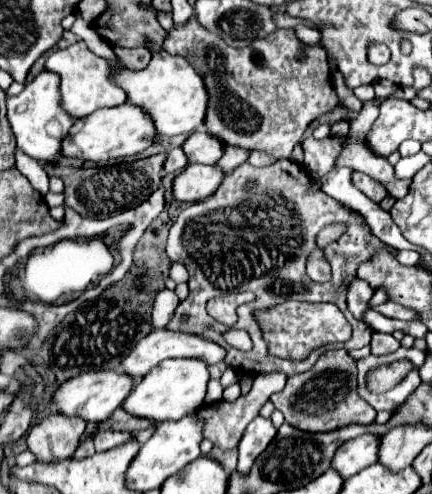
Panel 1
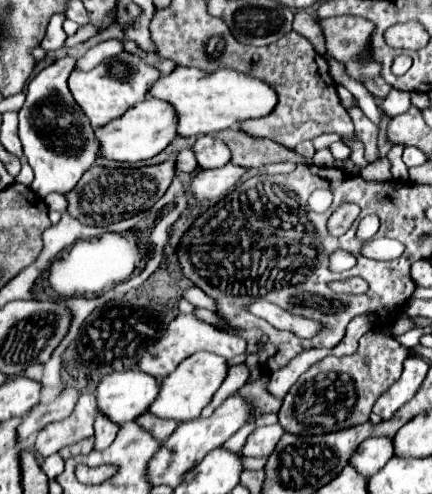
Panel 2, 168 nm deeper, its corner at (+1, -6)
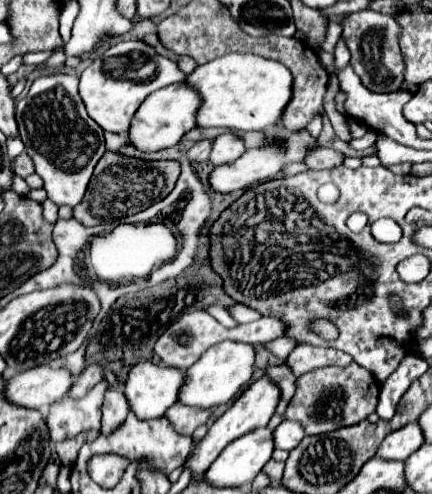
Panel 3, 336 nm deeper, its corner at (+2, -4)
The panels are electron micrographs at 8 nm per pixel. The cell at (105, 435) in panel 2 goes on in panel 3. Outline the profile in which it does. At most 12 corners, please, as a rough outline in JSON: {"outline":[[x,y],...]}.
{"outline":[[107,390],[101,434],[117,430],[127,414],[125,396]]}

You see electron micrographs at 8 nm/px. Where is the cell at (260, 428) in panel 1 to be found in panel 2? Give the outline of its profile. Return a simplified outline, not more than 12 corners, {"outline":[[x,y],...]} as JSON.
{"outline":[[280,424],[256,428],[244,456],[270,456],[284,430]]}

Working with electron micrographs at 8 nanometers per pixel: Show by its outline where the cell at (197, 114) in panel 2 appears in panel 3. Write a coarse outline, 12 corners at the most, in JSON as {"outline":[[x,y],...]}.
{"outline":[[227,54],[187,74],[199,128],[265,130],[291,72]]}

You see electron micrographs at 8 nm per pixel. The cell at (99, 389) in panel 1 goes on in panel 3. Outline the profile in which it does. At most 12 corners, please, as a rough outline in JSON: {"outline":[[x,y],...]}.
{"outline":[[139,362],[123,394],[137,418],[161,418],[185,374]]}

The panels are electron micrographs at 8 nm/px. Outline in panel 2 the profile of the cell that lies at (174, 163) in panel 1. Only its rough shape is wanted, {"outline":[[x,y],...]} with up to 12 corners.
{"outline":[[192,150],[178,154],[178,172],[194,172],[198,162]]}

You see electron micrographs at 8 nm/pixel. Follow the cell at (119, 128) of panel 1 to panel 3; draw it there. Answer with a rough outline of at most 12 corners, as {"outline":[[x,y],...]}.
{"outline":[[185,82],[149,94],[129,126],[139,152],[175,146],[201,98]]}

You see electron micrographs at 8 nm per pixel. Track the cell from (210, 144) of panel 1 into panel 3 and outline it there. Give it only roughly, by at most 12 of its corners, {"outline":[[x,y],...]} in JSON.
{"outline":[[235,134],[213,140],[209,162],[229,164],[243,152],[243,140]]}

